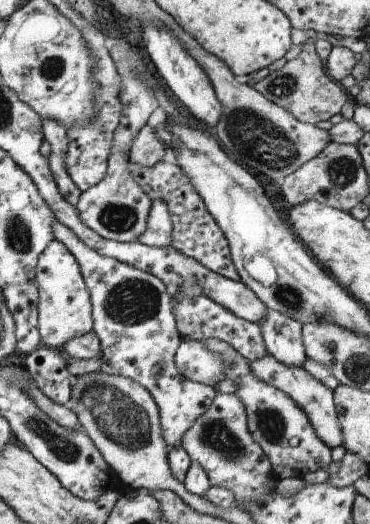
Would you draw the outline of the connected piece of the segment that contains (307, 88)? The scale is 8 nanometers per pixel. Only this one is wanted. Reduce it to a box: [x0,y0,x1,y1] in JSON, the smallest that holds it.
[253,40,351,125]

